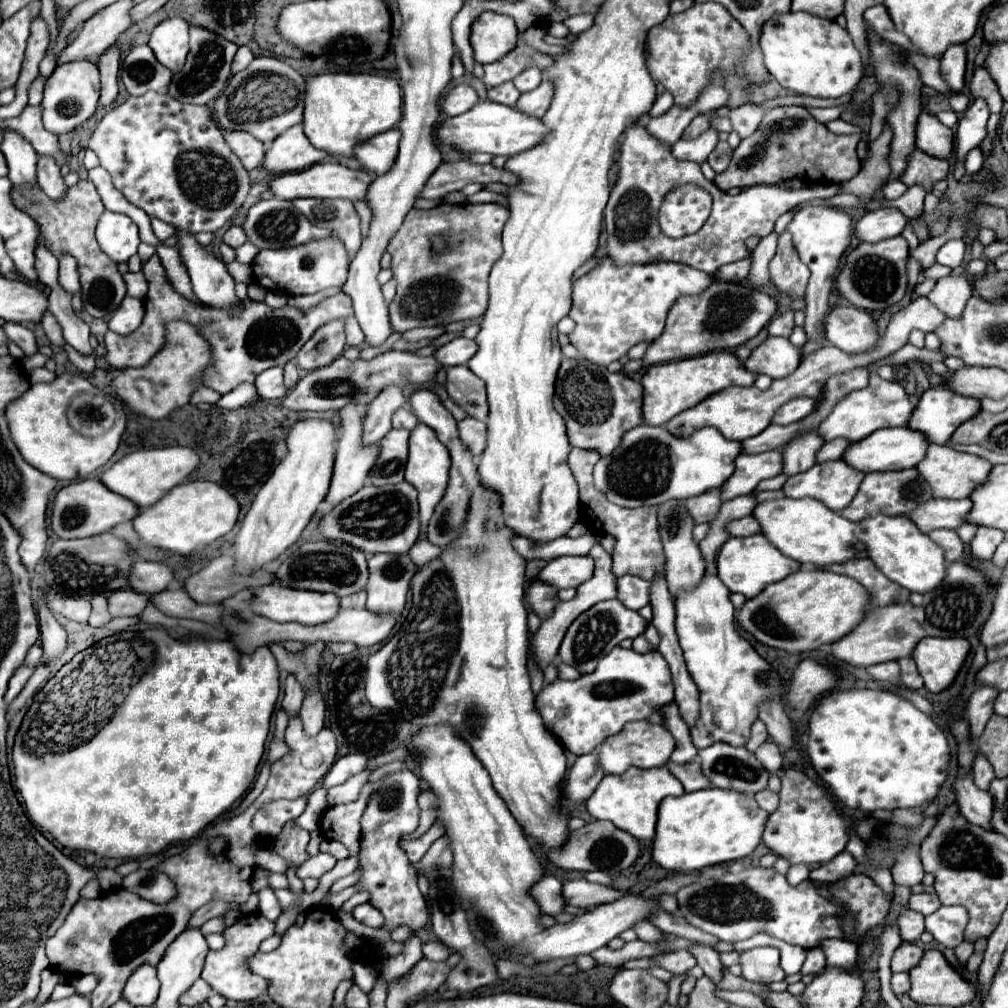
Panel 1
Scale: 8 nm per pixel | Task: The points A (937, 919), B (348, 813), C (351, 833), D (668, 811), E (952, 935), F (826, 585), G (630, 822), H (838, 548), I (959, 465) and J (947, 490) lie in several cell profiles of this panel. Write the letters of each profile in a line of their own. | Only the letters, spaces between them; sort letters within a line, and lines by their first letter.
A E
B C
D
F
G
H
I J

